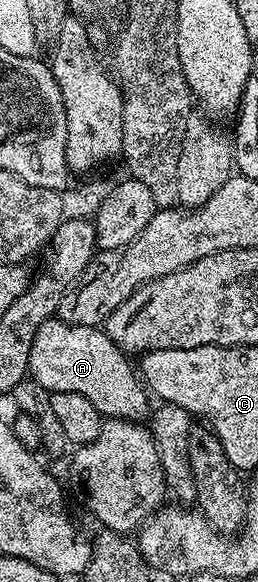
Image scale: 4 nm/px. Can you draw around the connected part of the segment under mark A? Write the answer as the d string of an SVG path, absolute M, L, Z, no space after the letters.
M54 316L46 320L35 334L28 377L43 384L43 388L52 395L79 392L87 396L87 400L91 400L106 419L125 418L128 422L141 422L150 417L150 395L134 363L132 366L129 362L132 362L130 355L118 348L104 329L67 324Z

